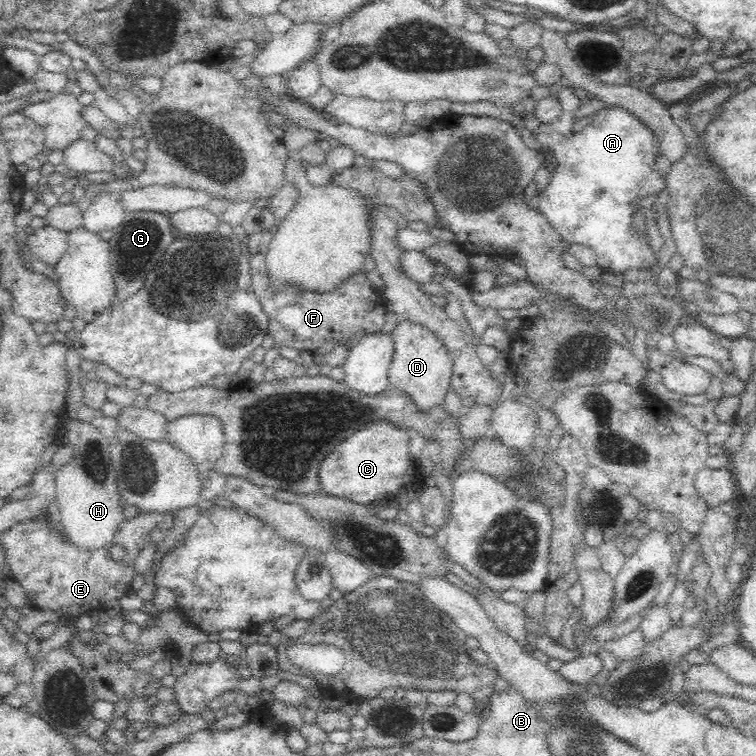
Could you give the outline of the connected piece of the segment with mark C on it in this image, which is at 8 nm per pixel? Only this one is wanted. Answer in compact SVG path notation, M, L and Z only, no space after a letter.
M386 419L373 420L359 428L352 436L342 440L338 448L329 452L319 466L319 483L322 492L330 496L345 498L358 504L368 505L375 502L376 498L393 500L400 488L410 485L412 482L422 482L422 477L410 462L408 451L409 435L407 429L401 429L393 421Z

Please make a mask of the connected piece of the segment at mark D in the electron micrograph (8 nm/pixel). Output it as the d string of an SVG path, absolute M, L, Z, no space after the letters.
M409 320L398 322L391 335L394 354L388 372L388 386L408 395L419 414L442 407L451 385L453 372L453 363L446 347L425 326Z

